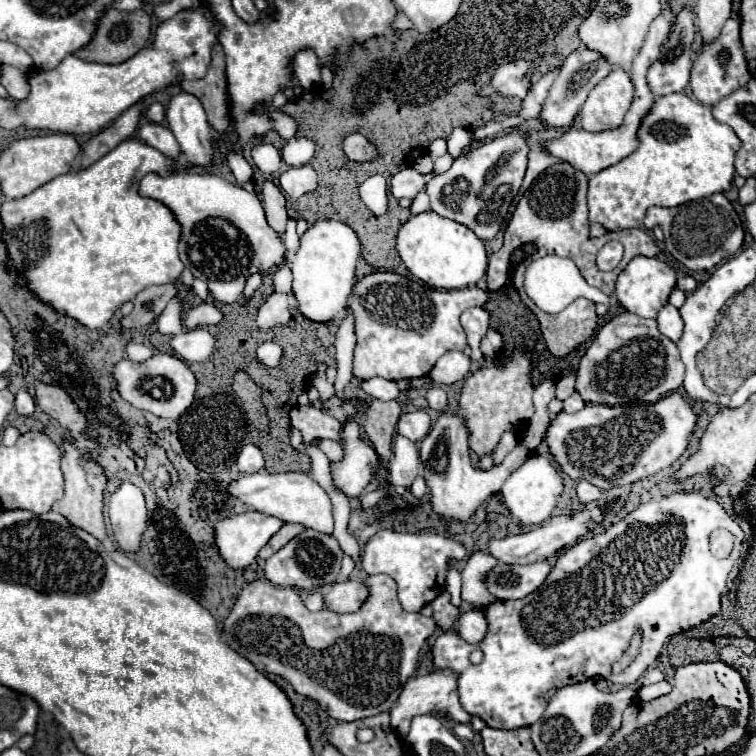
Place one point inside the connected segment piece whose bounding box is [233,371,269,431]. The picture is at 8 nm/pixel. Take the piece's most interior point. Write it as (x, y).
(250, 395)

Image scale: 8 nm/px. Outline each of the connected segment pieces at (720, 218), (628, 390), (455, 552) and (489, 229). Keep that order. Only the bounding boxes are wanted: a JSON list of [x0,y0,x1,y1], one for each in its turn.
[[645,193,743,271],[577,313,683,405],[361,531,465,611],[427,129,527,241]]

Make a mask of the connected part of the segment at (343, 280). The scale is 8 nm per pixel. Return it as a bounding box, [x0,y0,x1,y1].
[289,221,361,323]

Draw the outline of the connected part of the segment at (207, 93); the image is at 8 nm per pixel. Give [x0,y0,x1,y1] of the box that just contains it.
[181,43,229,137]

